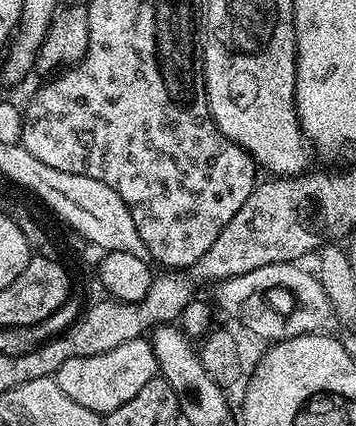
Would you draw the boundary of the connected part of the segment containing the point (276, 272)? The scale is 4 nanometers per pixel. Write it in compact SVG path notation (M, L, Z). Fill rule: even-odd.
M298 262L264 264L264 268L217 283L213 290L213 305L218 305L228 317L235 318L258 338L281 340L301 334L317 334L325 331L329 322L335 321L334 304L324 288L311 271L309 274Z

